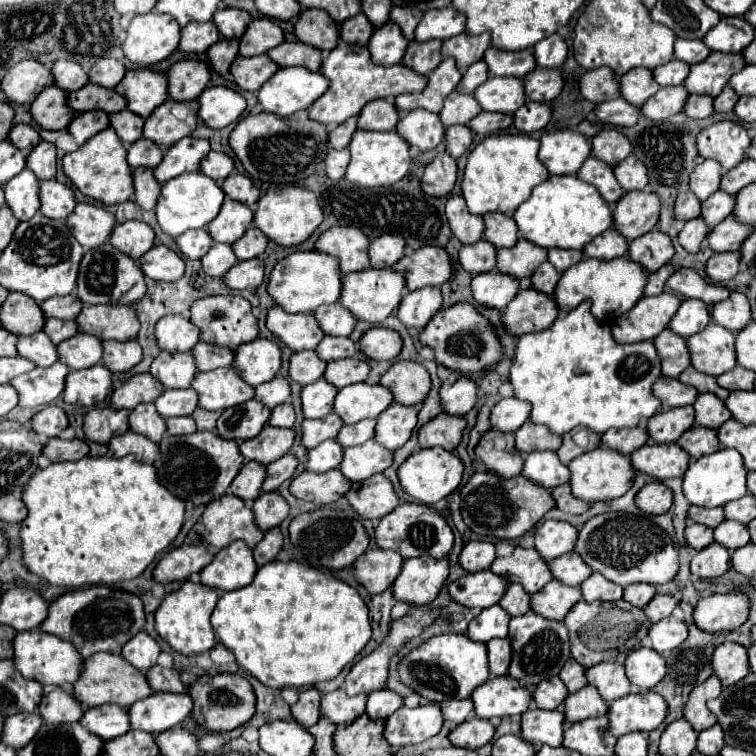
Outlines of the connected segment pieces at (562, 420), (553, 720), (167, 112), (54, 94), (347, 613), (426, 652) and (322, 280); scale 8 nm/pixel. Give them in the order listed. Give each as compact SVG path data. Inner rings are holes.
M583 302L575 310L559 316L547 330L529 332L519 338L509 382L515 388L515 398L533 404L531 422L545 424L555 434L565 434L575 426L585 426L603 434L609 428L633 428L645 424L663 408L653 394L653 384L659 376L661 358L651 340L637 344L615 342L611 328L591 314L591 302Z
M531 708L521 716L521 736L535 748L549 744L563 744L563 710L541 710Z
M167 100L159 108L155 108L153 114L145 120L143 136L153 140L161 148L171 148L175 142L189 136L197 126L197 104L185 120L179 120L171 114L173 106L175 100Z
M55 84L47 86L31 106L31 114L33 114L35 122L47 130L67 128L69 122L77 116L77 112L69 108L67 96L69 96L69 92L61 90L59 86L55 86Z
M295 560L263 564L249 586L225 592L211 624L237 662L269 688L311 686L279 682L333 680L371 638L369 610L359 592L333 574Z
M441 634L409 652L399 662L399 676L405 684L417 690L429 702L443 702L449 698L469 698L471 692L489 680L487 646L469 640L465 634Z
M297 250L293 254L289 254L287 258L283 258L281 262L277 262L277 266L271 272L271 280L269 280L269 294L273 296L273 300L283 306L283 310L287 312L313 312L317 310L321 304L333 304L339 300L341 296L341 270L339 270L339 258L323 254L319 250ZM291 308L313 308L313 310L291 310Z

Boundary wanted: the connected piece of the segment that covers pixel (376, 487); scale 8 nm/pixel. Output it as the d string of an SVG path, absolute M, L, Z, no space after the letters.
M375 474L363 482L355 482L347 492L347 500L361 518L373 522L387 516L399 504L399 496L395 494L393 484L383 474Z

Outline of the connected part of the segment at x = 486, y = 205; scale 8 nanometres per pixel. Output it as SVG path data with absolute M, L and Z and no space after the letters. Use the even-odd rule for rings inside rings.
M493 134L479 142L469 154L461 182L469 212L479 216L487 212L503 212L507 216L513 216L513 210L531 196L533 186L549 178L547 168L537 158L537 152L539 140L527 134Z

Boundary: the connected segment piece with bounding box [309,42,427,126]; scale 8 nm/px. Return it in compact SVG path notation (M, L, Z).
M341 42L337 48L333 48L327 58L323 60L321 74L331 80L329 90L309 108L309 116L317 122L323 122L327 126L341 124L351 116L357 116L361 108L377 98L395 98L399 94L407 92L421 92L427 86L427 76L415 74L415 70L395 64L395 66L375 66L371 62L371 54L367 46L359 44L345 44Z

